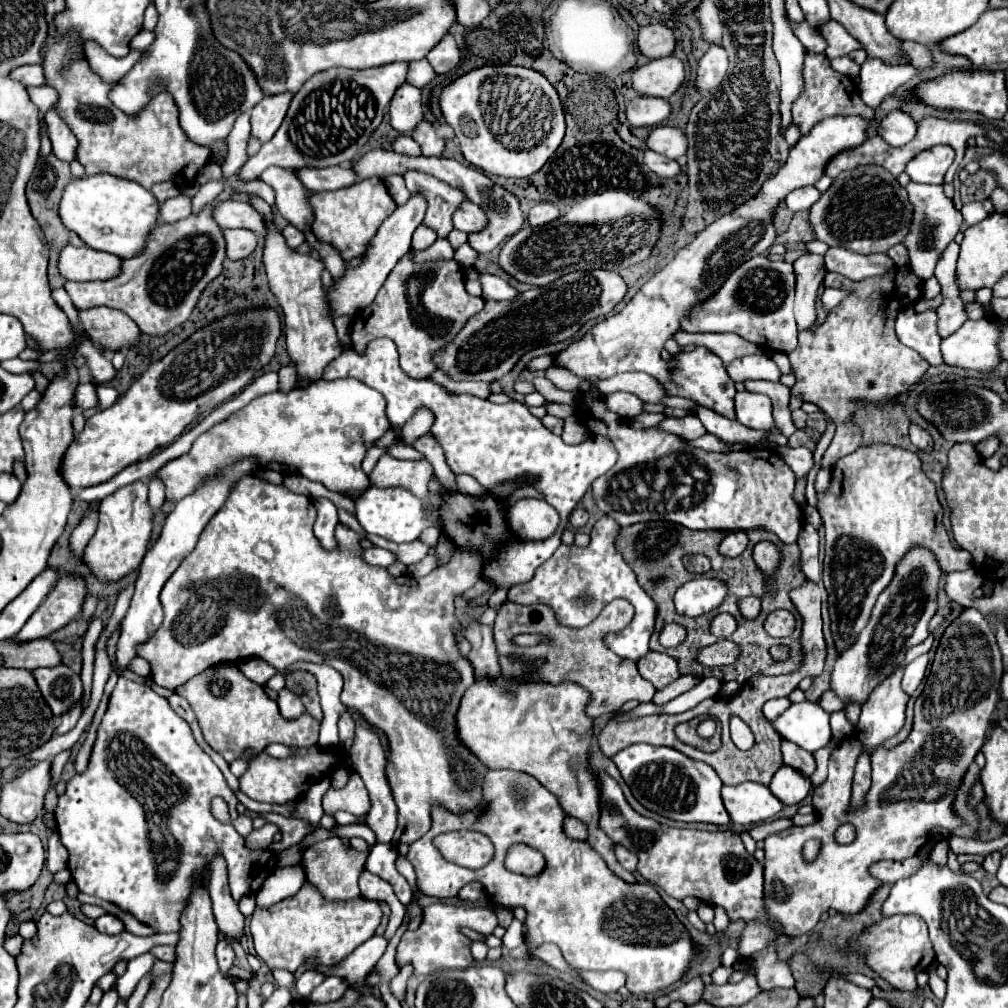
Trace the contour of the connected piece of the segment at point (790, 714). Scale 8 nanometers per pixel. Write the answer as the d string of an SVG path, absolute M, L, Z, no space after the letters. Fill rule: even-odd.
M816 702L792 704L784 710L772 726L780 736L798 744L808 752L816 752L830 742L830 714L822 710Z

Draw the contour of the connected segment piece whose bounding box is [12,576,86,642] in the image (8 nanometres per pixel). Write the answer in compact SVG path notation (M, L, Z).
M64 576L56 588L46 596L40 608L30 616L24 628L12 638L14 642L30 642L46 638L68 622L76 620L86 598L86 584L80 576Z

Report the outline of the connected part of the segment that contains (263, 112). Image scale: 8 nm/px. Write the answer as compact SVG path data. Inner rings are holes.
M266 94L260 104L252 108L252 136L260 138L262 142L270 140L276 130L280 128L286 110L290 106L290 100L294 94Z

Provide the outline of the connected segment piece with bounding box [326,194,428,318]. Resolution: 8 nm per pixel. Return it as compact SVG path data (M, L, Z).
M412 194L406 204L398 206L384 220L384 224L380 226L378 234L372 238L372 242L370 242L370 246L368 246L368 250L364 254L364 262L358 268L354 268L354 270L346 268L344 276L338 282L334 282L334 286L326 292L328 294L328 304L330 304L332 318L338 318L338 316L356 316L356 314L360 314L360 310L364 310L368 304L372 304L372 300L376 298L378 290L382 288L384 280L388 278L388 274L392 272L392 268L396 266L396 262L402 258L402 254L410 252L412 234L422 224L426 208L428 206L424 202L424 196L422 194Z

